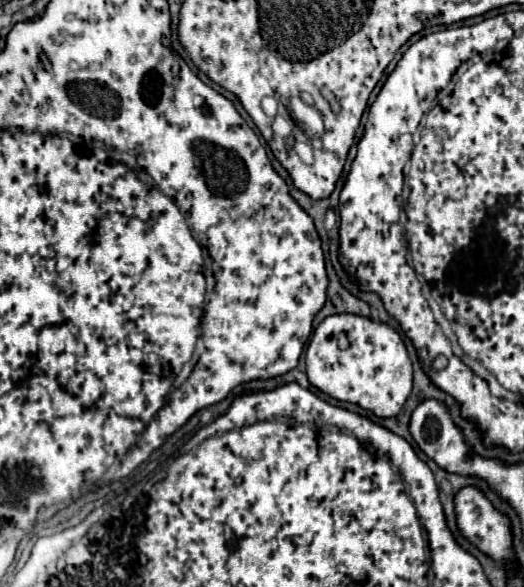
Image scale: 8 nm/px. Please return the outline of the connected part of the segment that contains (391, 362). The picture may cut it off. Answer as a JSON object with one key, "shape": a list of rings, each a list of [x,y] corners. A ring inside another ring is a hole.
{"shape":[[[331,315],[327,317],[313,333],[313,339],[307,347],[305,353],[305,363],[309,369],[309,383],[317,389],[321,389],[323,393],[327,393],[333,399],[339,401],[349,401],[349,403],[357,403],[363,409],[373,411],[377,417],[393,417],[401,411],[403,403],[407,401],[409,393],[411,393],[411,383],[413,383],[413,367],[407,355],[407,349],[401,341],[401,337],[385,323],[375,323],[367,317],[359,317],[359,315]],[[341,333],[347,333],[349,339],[349,347],[347,349],[339,349],[337,339]]]}

